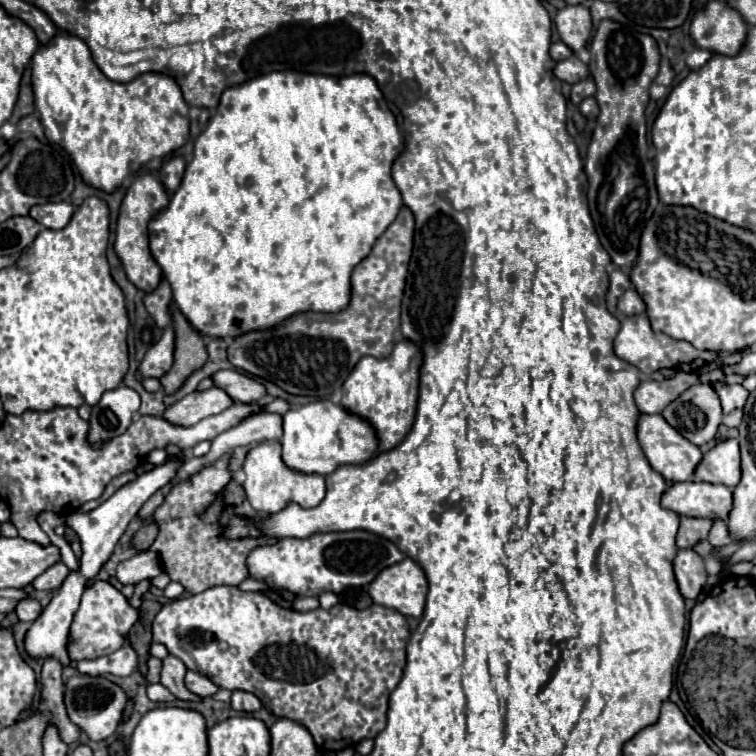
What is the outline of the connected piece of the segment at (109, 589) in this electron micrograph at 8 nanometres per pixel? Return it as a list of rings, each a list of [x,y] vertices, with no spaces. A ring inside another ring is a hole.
[[[96,580],[86,588],[74,620],[76,620],[76,630],[70,630],[66,644],[70,660],[74,662],[96,660],[100,656],[118,650],[126,642],[132,624],[138,620],[138,610],[132,608],[128,600],[110,582]]]

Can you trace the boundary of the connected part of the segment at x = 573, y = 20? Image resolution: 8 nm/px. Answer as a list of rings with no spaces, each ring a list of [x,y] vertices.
[[[582,4],[578,6],[566,6],[562,8],[556,18],[554,18],[556,30],[560,34],[560,40],[572,50],[572,52],[580,52],[586,42],[590,40],[590,32],[592,32],[592,18],[588,8],[584,8]]]

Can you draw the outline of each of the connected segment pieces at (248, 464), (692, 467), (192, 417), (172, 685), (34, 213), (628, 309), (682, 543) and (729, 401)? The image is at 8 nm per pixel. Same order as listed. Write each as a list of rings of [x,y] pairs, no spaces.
[[[258,444],[254,446],[246,460],[244,460],[244,472],[246,472],[246,480],[244,480],[244,490],[246,490],[246,498],[252,504],[252,508],[262,514],[262,516],[270,516],[276,514],[280,510],[284,510],[290,502],[296,502],[302,508],[314,508],[318,506],[324,496],[326,496],[326,480],[320,474],[300,474],[290,470],[280,456],[280,444]]]
[[[646,414],[640,416],[640,420],[638,420],[638,440],[640,440],[640,446],[644,448],[644,454],[650,462],[650,466],[658,474],[662,474],[668,484],[692,480],[698,464],[702,462],[700,448],[690,444],[684,436],[680,436],[660,414],[658,416],[646,416]]]
[[[212,386],[206,392],[192,392],[188,396],[184,396],[182,400],[178,400],[176,404],[168,406],[162,412],[162,418],[174,426],[190,428],[190,426],[198,424],[202,418],[220,414],[230,406],[232,406],[232,400],[226,396],[226,392]]]
[[[166,656],[164,658],[164,668],[162,668],[162,684],[178,698],[184,702],[200,702],[202,698],[198,698],[196,694],[192,694],[186,686],[184,686],[184,674],[186,674],[186,666],[174,658],[174,656]]]
[[[50,202],[50,204],[42,204],[42,206],[34,206],[30,210],[30,216],[42,224],[44,228],[50,228],[50,230],[60,230],[64,228],[68,222],[70,222],[70,216],[72,216],[74,208],[70,202]]]
[[[630,286],[630,288],[622,294],[622,300],[618,300],[618,312],[620,312],[620,314],[626,314],[626,316],[646,312],[646,304],[644,304],[642,296],[636,292],[634,286]]]
[[[680,518],[680,532],[676,538],[678,548],[694,548],[700,540],[708,538],[708,532],[712,528],[712,522],[706,518]]]
[[[728,384],[728,386],[720,388],[718,396],[720,396],[720,402],[722,402],[724,414],[732,412],[734,408],[742,408],[748,400],[748,394],[750,392],[742,384]]]

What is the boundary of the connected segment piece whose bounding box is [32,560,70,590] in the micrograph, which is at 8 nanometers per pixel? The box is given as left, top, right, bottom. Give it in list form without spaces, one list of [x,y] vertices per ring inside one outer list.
[[[60,560],[60,562],[52,564],[50,568],[46,568],[32,584],[36,590],[58,590],[58,586],[62,584],[62,580],[66,578],[68,572],[70,572],[68,566]]]

